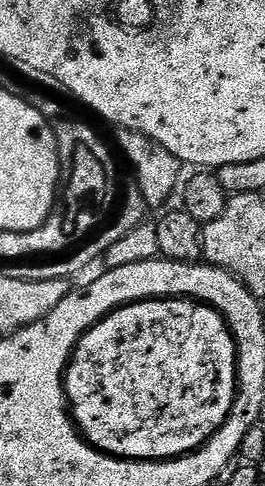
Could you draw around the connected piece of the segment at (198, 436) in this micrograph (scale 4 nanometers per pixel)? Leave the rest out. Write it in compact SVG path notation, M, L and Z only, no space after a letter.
M156 292L153 296L136 296L136 300L120 300L120 304L112 304L105 312L100 312L88 328L83 328L72 340L72 348L68 348L68 356L64 356L64 364L60 364L58 373L60 394L66 392L64 404L64 420L68 420L68 428L72 428L72 436L92 452L92 456L100 456L100 460L112 460L112 464L140 464L141 462L158 462L160 460L189 459L198 456L220 436L220 432L230 430L237 423L234 418L236 404L240 404L242 390L242 374L240 372L240 336L236 336L236 328L230 328L220 312L220 304L212 304L212 300L204 300L204 296L192 296L192 292Z

